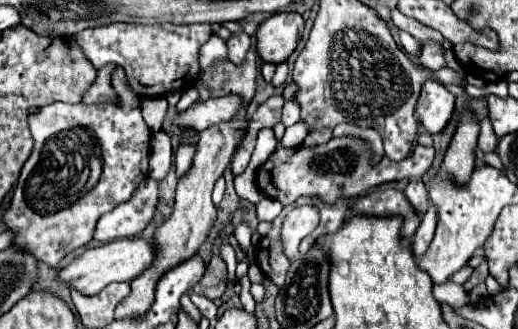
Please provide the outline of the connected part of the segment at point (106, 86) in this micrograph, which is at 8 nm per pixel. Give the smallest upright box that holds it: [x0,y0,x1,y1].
[82,63,118,105]

